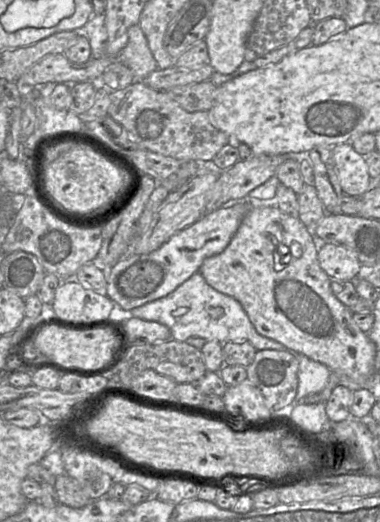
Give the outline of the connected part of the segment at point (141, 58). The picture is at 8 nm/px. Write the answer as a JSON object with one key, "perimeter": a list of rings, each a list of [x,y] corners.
{"perimeter":[[[138,24],[128,29],[128,42],[118,59],[130,68],[136,80],[144,80],[158,68],[147,39]]]}

